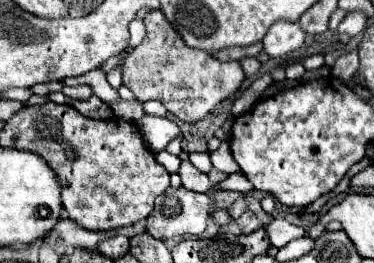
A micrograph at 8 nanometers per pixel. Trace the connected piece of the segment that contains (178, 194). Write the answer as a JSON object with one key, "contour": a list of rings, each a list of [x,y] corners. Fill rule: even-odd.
{"contour":[[[168,188],[154,202],[152,214],[146,218],[146,232],[154,238],[160,238],[160,240],[170,240],[170,238],[184,236],[184,234],[198,236],[206,230],[206,220],[210,214],[210,210],[208,210],[210,202],[212,200],[206,194],[192,192],[188,188]]]}

